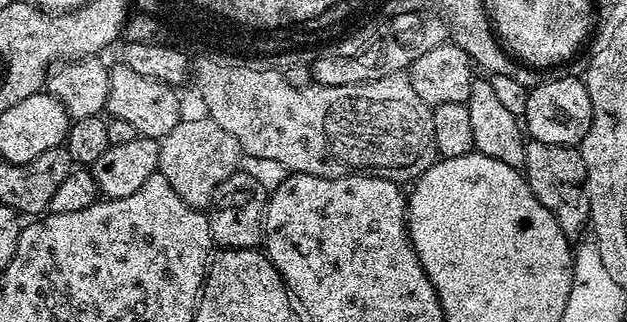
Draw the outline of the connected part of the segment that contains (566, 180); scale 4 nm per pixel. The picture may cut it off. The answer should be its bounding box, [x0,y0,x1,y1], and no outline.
[523,139,590,237]

